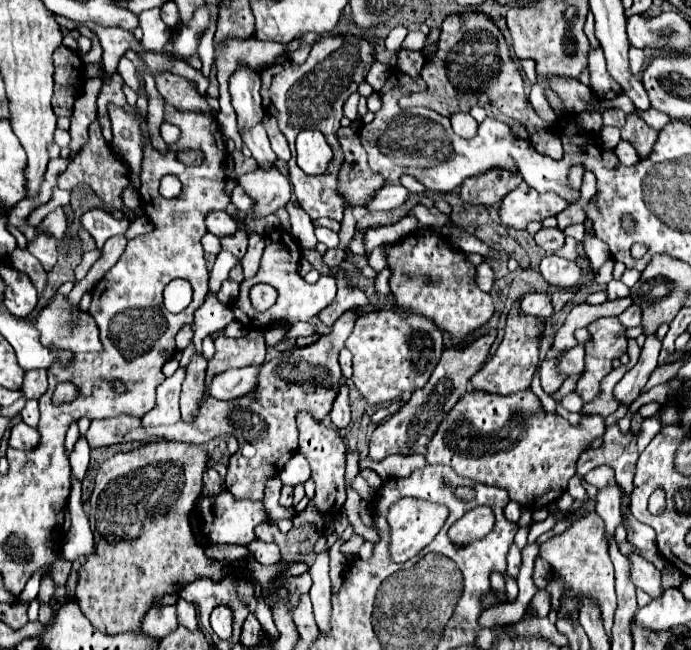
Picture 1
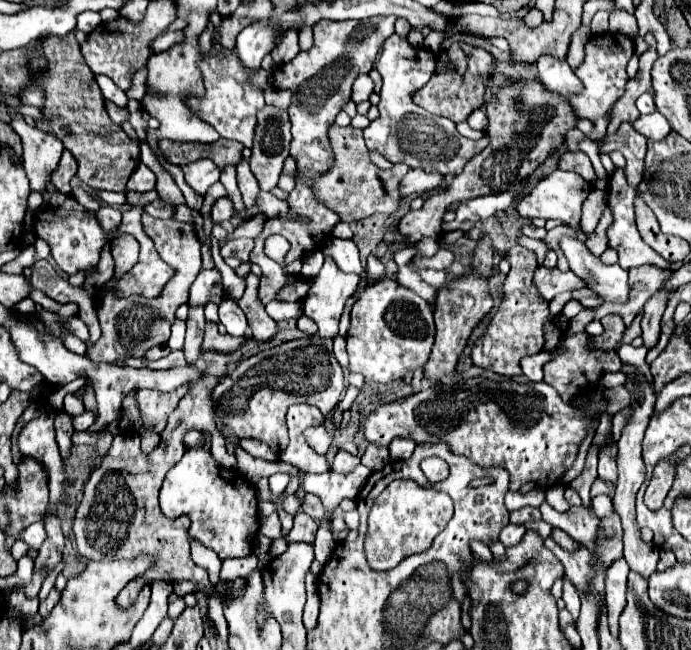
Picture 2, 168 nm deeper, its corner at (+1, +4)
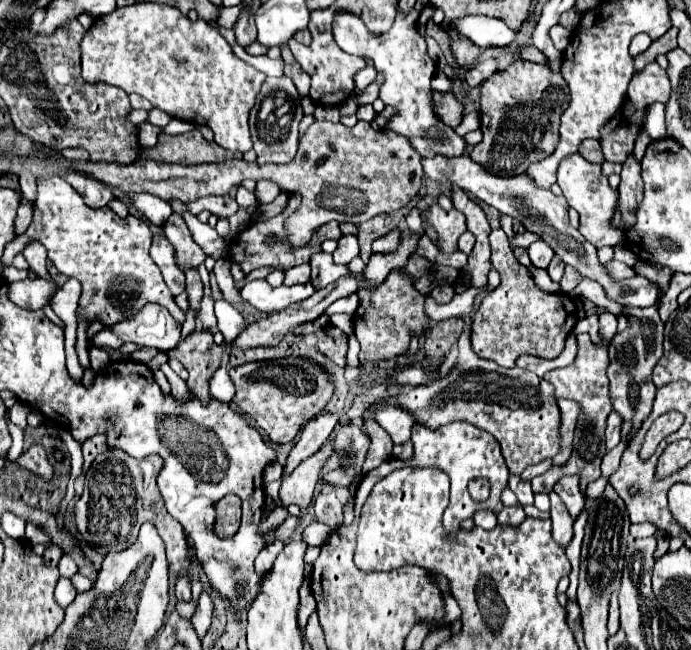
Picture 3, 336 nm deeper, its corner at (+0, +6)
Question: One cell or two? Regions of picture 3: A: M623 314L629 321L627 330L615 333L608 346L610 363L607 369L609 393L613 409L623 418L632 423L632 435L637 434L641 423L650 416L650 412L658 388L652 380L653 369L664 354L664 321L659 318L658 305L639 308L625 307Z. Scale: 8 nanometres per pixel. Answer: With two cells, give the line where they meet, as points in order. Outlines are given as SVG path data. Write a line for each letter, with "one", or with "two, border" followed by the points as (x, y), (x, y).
A: one

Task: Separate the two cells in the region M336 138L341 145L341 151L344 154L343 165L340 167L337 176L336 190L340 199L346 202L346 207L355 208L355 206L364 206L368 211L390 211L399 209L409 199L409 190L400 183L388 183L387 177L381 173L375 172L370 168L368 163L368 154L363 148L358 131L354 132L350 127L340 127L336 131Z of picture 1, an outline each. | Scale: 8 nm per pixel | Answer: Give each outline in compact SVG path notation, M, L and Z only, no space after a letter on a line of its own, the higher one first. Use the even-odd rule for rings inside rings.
M340 127L336 138L344 154L343 165L337 176L336 190L346 207L366 206L379 189L388 183L387 177L375 172L368 163L368 154L363 148L358 131Z
M386 183L364 207L368 211L399 209L399 206L409 199L409 194L409 190L400 183Z

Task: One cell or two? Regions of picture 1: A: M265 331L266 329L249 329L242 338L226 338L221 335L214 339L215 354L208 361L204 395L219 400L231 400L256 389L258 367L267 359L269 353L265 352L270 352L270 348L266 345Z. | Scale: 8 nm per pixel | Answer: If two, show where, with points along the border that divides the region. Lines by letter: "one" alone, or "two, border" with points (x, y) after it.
A: two, border (257, 367), (255, 365), (246, 365), (226, 369), (217, 373), (207, 384)

